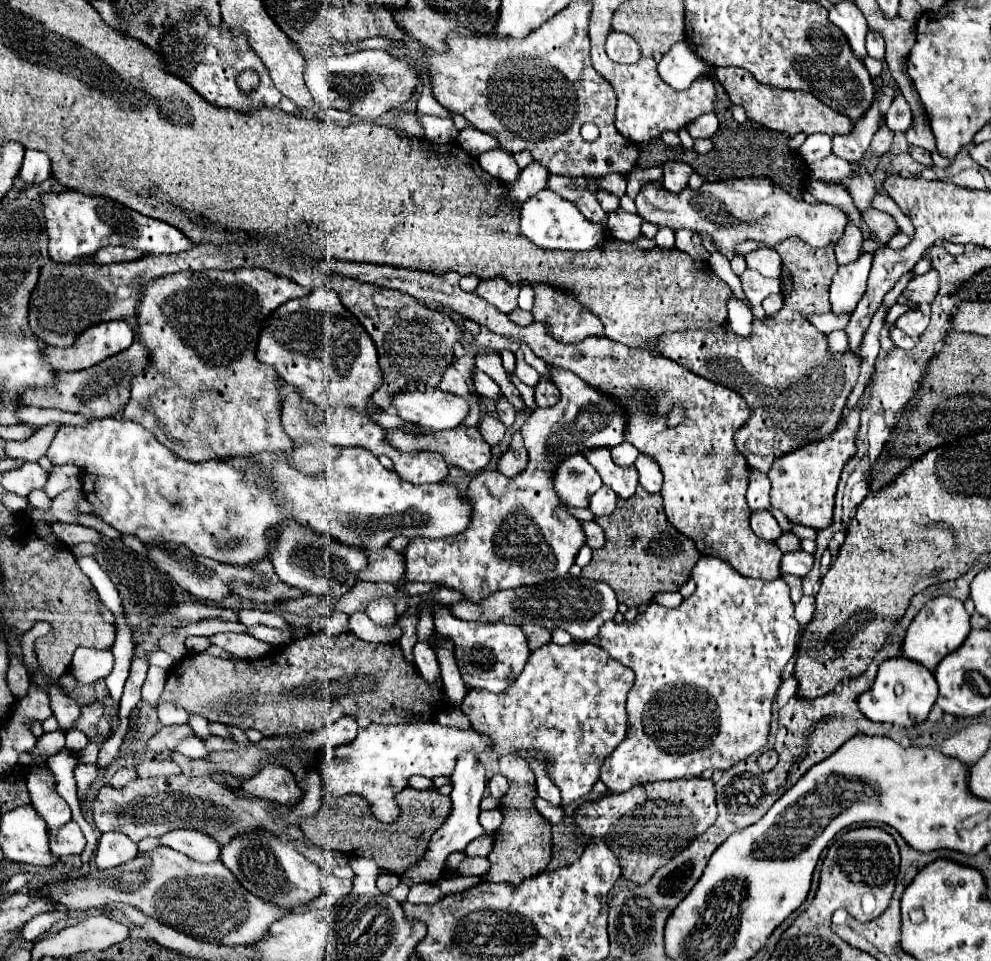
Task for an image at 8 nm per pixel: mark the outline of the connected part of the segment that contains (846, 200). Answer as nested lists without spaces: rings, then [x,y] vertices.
[[[810,181],[808,191],[814,195],[814,199],[818,203],[826,203],[826,205],[834,205],[834,207],[842,209],[850,221],[862,219],[860,211],[856,211],[852,197],[848,195],[848,191],[844,191],[844,187],[836,187],[836,185],[830,185],[824,181]]]

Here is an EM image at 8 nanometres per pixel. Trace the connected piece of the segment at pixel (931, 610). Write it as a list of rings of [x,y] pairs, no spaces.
[[[936,597],[926,601],[926,605],[920,609],[920,613],[914,617],[914,621],[910,623],[902,649],[904,649],[904,657],[912,659],[920,665],[924,665],[926,669],[934,671],[936,665],[952,651],[956,651],[962,641],[968,637],[970,633],[970,615],[964,609],[964,603],[954,599],[954,597]]]

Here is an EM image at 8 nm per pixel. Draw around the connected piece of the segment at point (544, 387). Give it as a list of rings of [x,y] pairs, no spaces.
[[[540,379],[540,383],[536,385],[536,403],[538,407],[552,407],[556,405],[556,401],[560,399],[560,391],[552,381]]]

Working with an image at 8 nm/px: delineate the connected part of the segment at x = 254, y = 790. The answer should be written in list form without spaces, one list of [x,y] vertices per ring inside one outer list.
[[[268,765],[254,777],[242,783],[242,791],[260,799],[268,799],[276,805],[296,805],[302,799],[302,789],[296,785],[292,773],[286,767]]]

